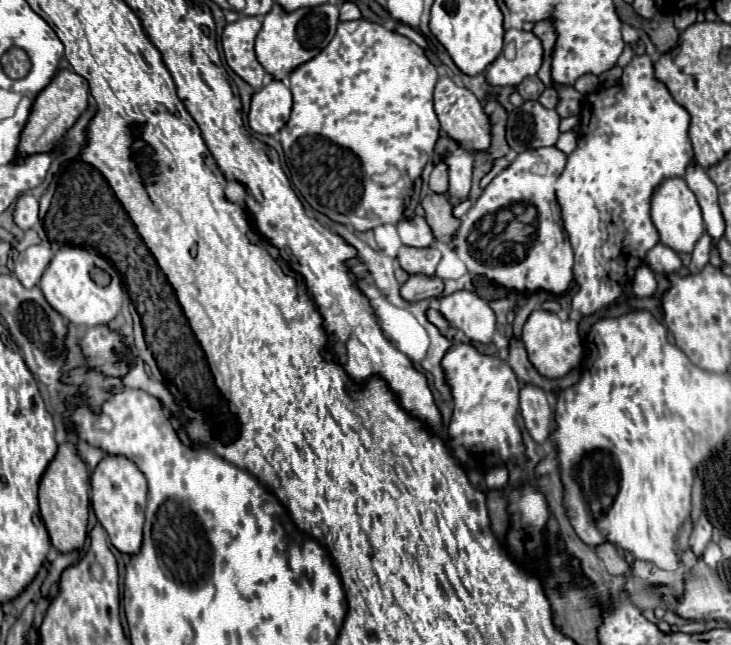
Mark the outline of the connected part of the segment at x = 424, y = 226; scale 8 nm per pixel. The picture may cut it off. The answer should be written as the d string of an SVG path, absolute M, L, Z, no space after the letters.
M413 216L413 218L403 218L397 224L397 232L403 244L407 246L415 246L415 248L425 248L431 246L435 242L433 232L429 228L429 224L425 222L423 216Z

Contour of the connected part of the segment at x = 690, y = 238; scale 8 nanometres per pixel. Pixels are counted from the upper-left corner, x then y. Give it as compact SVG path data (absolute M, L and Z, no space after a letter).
M665 178L653 192L651 198L651 220L659 232L663 246L669 246L677 252L693 252L695 242L701 238L705 226L701 218L701 208L697 204L695 194L689 190L683 178Z

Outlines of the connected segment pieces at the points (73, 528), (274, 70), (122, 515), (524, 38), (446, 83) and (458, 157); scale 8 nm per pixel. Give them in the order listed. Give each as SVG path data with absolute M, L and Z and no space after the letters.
M73 442L61 444L49 468L45 470L39 486L39 506L51 544L59 552L73 552L83 548L87 538L87 514L89 514L89 474Z
M329 2L317 8L299 8L293 12L285 12L279 4L273 4L255 40L257 60L269 74L273 74L275 80L283 80L289 76L291 70L317 56L329 44L329 40L335 36L337 24L339 24L339 8Z
M105 456L91 476L91 502L99 524L107 530L111 544L125 554L137 554L143 540L143 518L147 500L147 480L143 472L125 456Z
M507 30L505 32L505 44L515 42L517 44L517 56L513 60L507 60L503 54L487 68L485 78L491 86L517 86L523 78L535 76L541 68L543 60L543 48L537 36L533 32L523 30Z
M443 76L439 78L435 86L435 112L441 122L441 130L457 140L461 146L471 144L475 150L487 150L491 144L491 124L487 114L483 112L481 102L475 98L475 94L463 86L457 86L451 78Z
M459 148L445 156L447 172L449 172L449 194L453 198L467 198L471 188L471 168L473 168L473 156Z

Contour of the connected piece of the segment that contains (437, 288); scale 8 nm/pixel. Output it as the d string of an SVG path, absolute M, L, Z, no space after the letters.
M411 274L409 280L401 286L401 296L409 302L433 298L443 294L443 280L437 276L425 276L425 274Z

